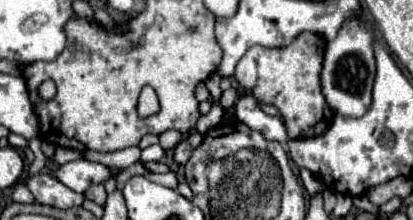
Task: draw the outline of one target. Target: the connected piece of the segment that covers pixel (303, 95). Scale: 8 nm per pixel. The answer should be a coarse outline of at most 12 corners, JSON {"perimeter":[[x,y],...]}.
{"perimeter":[[304,31],[262,49],[252,95],[280,111],[290,139],[334,119],[320,87],[326,41]]}

